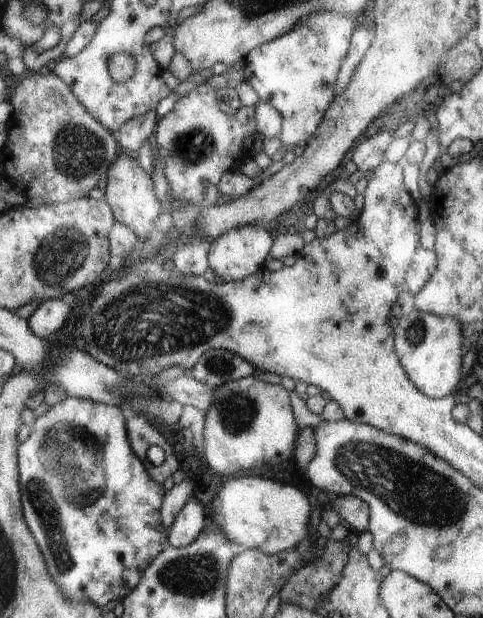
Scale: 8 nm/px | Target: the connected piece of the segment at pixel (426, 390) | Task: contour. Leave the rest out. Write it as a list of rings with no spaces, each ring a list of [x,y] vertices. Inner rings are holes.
[[[413,310],[408,315],[397,317],[392,339],[401,371],[421,394],[432,398],[444,397],[458,390],[467,379],[462,373],[465,351],[462,327],[456,317],[440,317]]]

